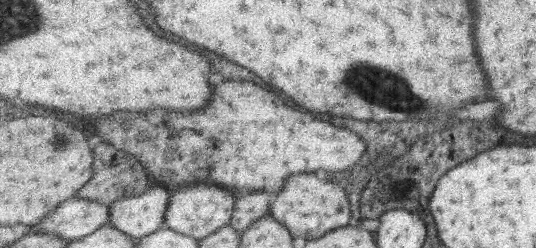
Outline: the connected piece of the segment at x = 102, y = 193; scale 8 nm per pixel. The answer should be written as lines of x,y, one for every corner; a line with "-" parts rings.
100,144
94,150
94,156
96,156
94,176
92,176
90,182
86,183
78,191
78,197
91,199
92,201
100,202
100,204
110,206
118,199
139,195
140,192
145,191
144,186
148,184
148,169
139,158
134,158
129,151
123,151
113,144

